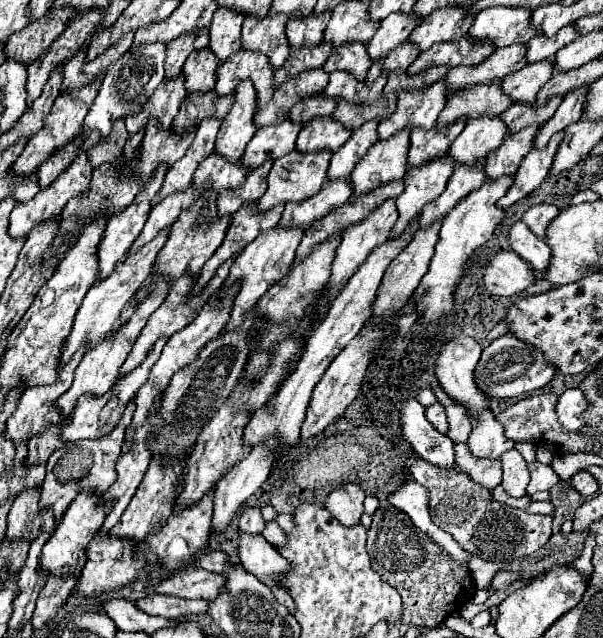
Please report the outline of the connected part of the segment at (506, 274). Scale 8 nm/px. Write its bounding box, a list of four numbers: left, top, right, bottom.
[484,251,536,297]

